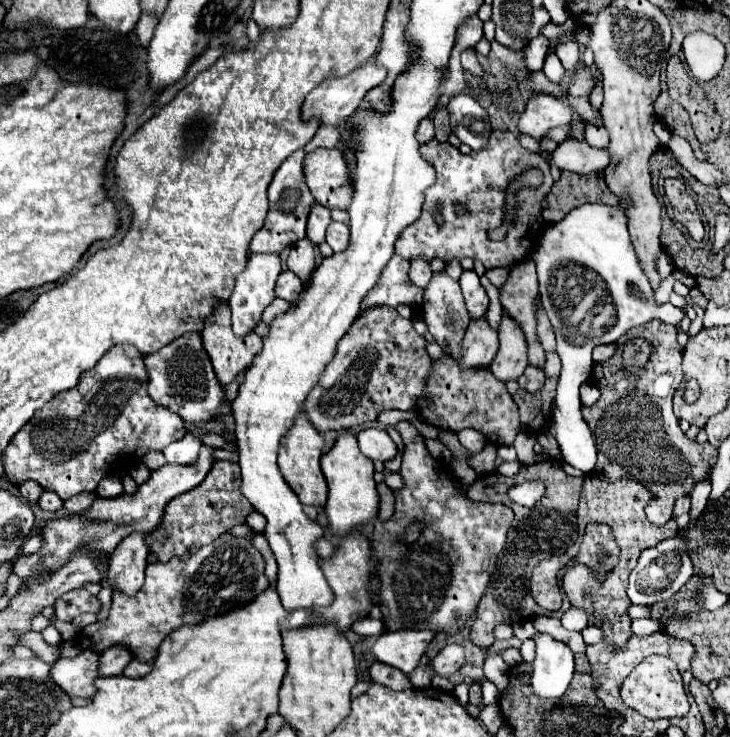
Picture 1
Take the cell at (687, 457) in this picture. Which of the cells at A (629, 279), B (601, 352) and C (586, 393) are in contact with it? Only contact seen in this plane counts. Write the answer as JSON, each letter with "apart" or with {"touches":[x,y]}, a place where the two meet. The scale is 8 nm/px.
{"A":{"touches":[593,437]},"B":{"touches":[610,357]},"C":{"touches":[599,391]}}

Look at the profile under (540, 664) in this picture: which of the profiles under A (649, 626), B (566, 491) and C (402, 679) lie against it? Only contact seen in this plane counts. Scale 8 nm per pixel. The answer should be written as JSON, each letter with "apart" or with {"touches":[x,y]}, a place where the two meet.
{"A":"apart","B":{"touches":[522,621]},"C":"apart"}

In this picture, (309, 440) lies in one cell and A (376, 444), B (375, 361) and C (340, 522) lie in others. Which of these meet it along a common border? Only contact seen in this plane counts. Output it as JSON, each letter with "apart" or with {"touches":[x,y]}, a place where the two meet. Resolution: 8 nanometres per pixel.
{"A":"apart","B":{"touches":[310,422]},"C":{"touches":[324,478]}}

